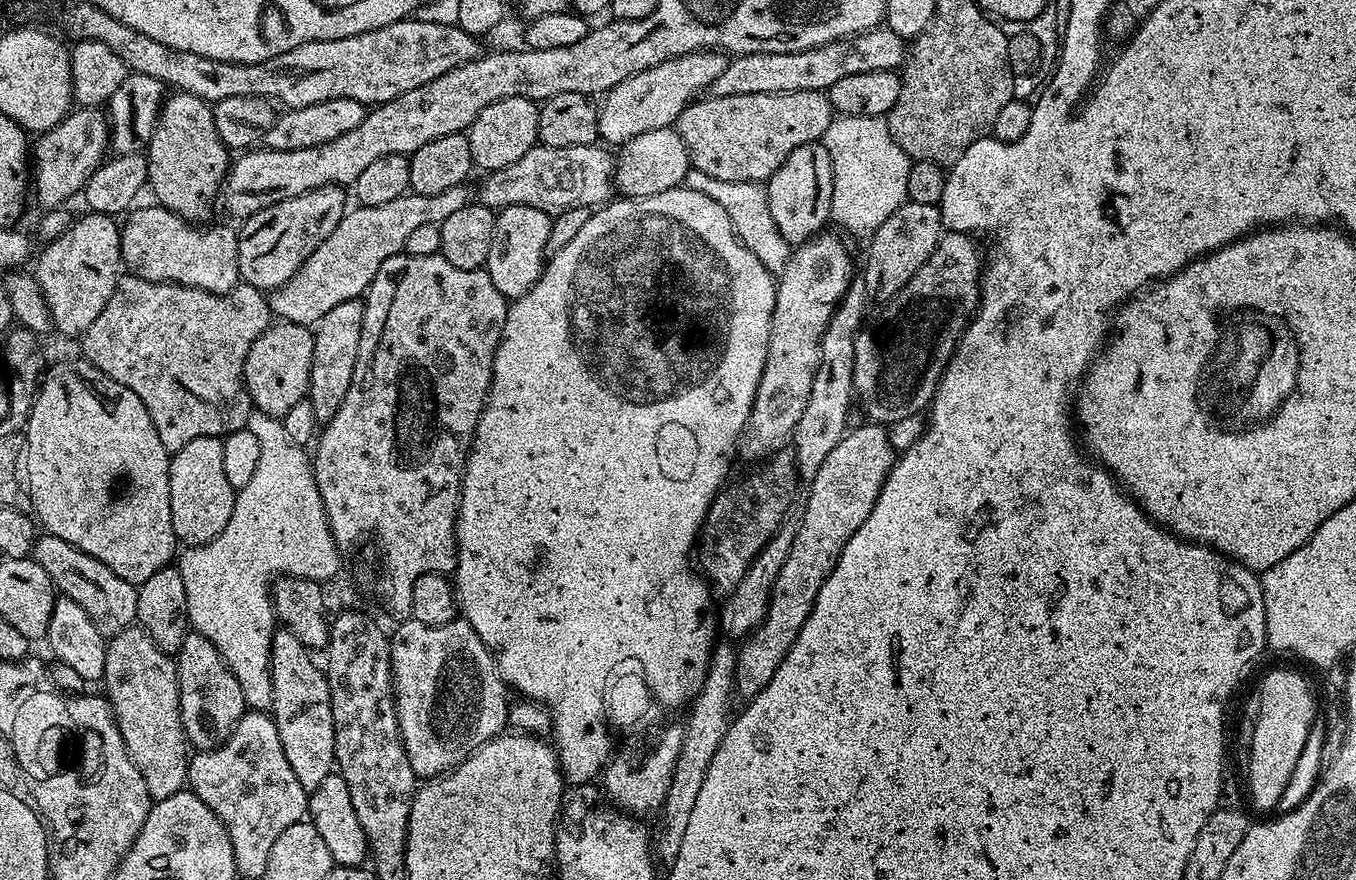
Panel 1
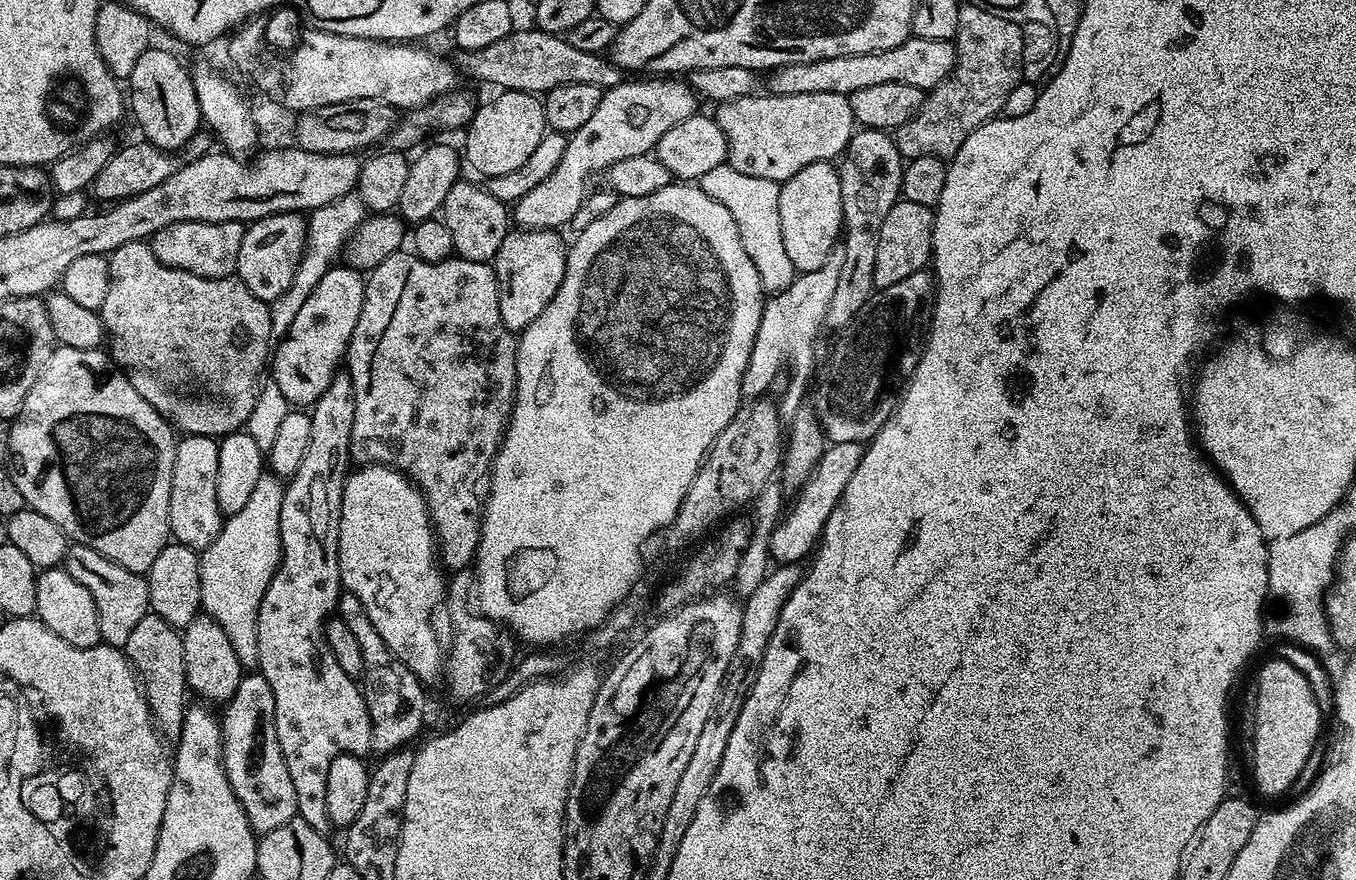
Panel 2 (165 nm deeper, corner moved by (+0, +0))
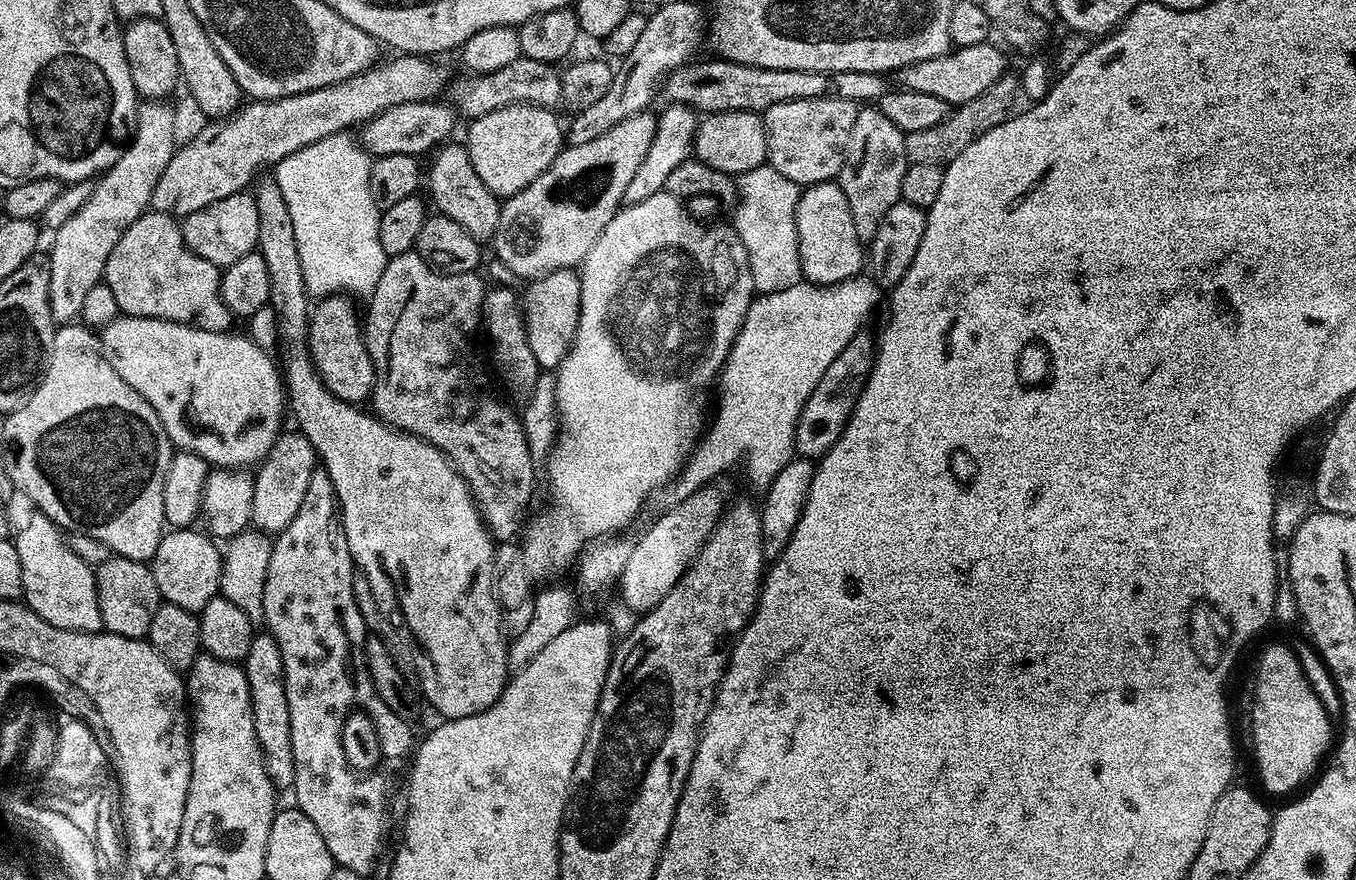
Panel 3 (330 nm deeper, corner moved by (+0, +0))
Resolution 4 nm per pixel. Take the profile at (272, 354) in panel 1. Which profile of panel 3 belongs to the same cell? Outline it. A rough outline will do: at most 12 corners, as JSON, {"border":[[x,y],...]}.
{"border":[[347,295],[308,317],[308,353],[347,404],[372,395],[376,371]]}

